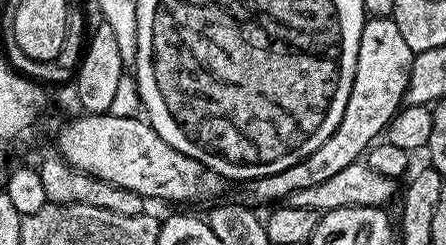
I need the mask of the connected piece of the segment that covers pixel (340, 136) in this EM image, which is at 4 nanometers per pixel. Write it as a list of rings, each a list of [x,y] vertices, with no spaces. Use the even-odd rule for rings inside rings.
[[[389,16],[367,19],[358,56],[352,61],[352,94],[348,96],[348,106],[344,108],[340,126],[334,131],[332,138],[328,138],[328,142],[312,150],[312,154],[296,162],[296,166],[288,166],[288,170],[280,170],[280,174],[261,176],[249,181],[245,188],[246,196],[251,201],[247,201],[254,206],[287,201],[289,196],[296,194],[296,190],[317,186],[320,182],[333,178],[338,171],[359,163],[371,145],[381,137],[378,135],[381,132],[383,135],[389,129],[391,120],[403,107],[415,55],[412,50],[408,50],[396,22]]]

